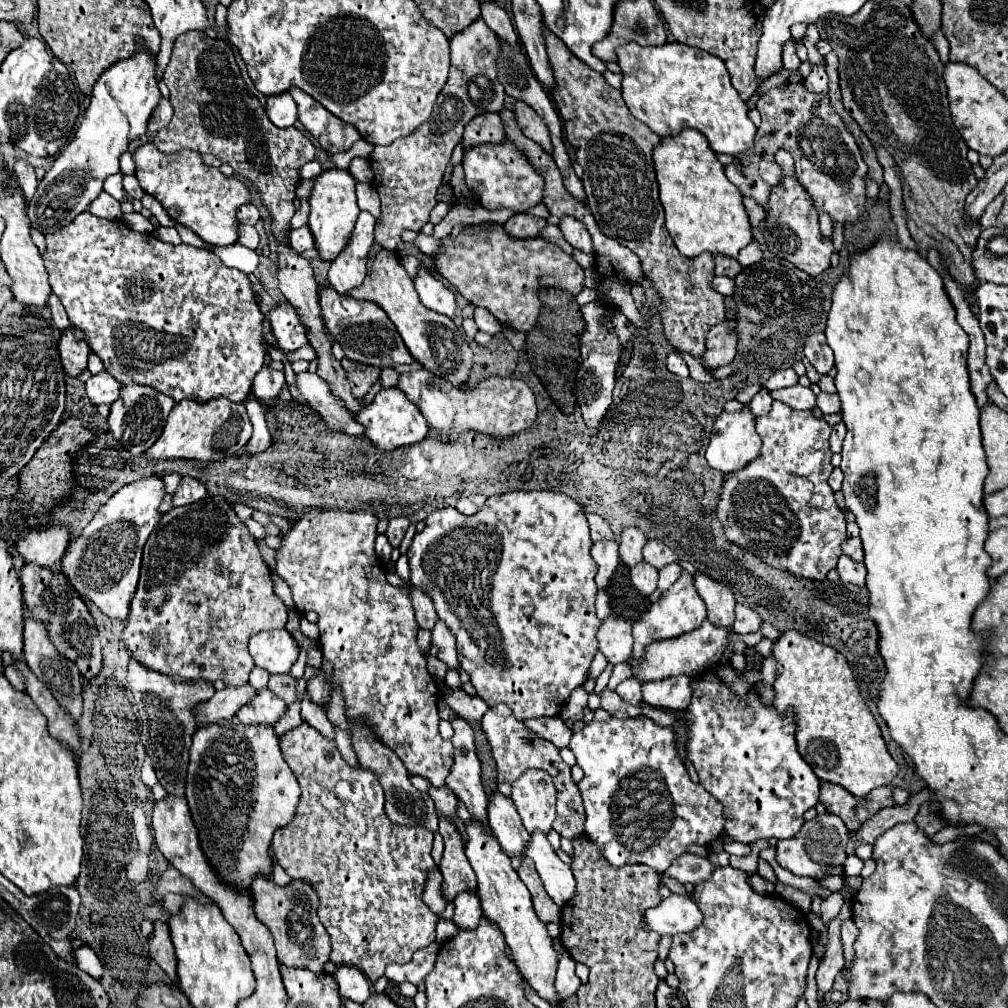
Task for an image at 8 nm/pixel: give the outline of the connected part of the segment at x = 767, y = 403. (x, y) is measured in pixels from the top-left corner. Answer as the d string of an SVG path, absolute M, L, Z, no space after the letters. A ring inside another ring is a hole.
M761 389L755 397L753 397L753 401L749 403L749 407L751 407L751 411L755 413L755 415L767 415L769 411L771 411L771 405L773 405L773 397L771 397L771 393L769 393L769 389Z

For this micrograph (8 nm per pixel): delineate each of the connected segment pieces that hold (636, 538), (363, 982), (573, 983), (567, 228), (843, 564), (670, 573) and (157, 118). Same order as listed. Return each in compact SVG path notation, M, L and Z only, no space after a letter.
M627 527L621 535L621 543L619 543L619 555L623 559L623 563L627 567L635 567L639 563L643 563L643 547L647 543L647 537L635 529L635 527Z
M339 965L335 971L335 981L339 985L341 997L349 997L357 1003L363 1003L371 995L371 985L367 977L355 967L351 969L349 965Z
M565 951L559 955L559 969L557 969L557 979L555 979L555 989L559 993L559 999L567 1001L571 995L577 993L579 985L581 985L581 979L575 973L575 961Z
M565 215L565 217L561 217L559 227L561 227L565 239L567 239L575 249L581 249L581 251L585 251L585 253L593 253L591 235L589 235L587 227L585 227L579 219L575 219L575 217L571 217L571 215Z
M841 555L837 563L837 571L843 583L865 587L865 565L863 563L855 563L853 559L847 559L847 555Z
M675 561L675 563L669 563L667 567L663 567L661 571L659 571L659 585L657 585L657 589L661 591L661 593L665 593L669 587L671 587L671 583L675 583L677 579L679 579L679 575L681 575L681 565Z
M161 99L159 107L155 109L155 115L151 117L151 123L149 123L149 133L157 133L159 129L167 127L167 123L171 121L171 115L173 115L173 107L171 107L169 99Z

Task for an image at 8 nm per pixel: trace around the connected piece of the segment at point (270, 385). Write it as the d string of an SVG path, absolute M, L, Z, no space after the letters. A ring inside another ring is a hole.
M267 365L259 371L259 375L255 375L253 379L253 395L261 401L261 403L269 403L273 399L277 399L277 395L281 393L281 389L287 385L285 381L285 373L283 371L275 371L269 369Z

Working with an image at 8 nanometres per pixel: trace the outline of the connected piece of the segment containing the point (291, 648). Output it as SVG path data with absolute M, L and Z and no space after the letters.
M285 629L259 631L249 641L249 653L255 665L269 673L289 673L291 665L297 661L299 647Z

